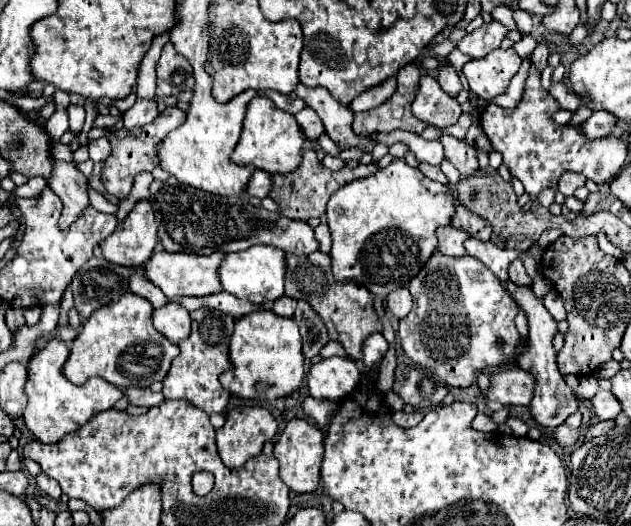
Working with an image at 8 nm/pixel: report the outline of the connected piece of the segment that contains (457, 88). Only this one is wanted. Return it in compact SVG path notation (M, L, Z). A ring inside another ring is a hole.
M443 67L443 69L439 71L437 81L439 81L441 89L443 89L447 95L451 95L451 97L457 97L457 95L463 91L463 85L461 85L461 81L459 81L459 75L455 73L453 67Z

